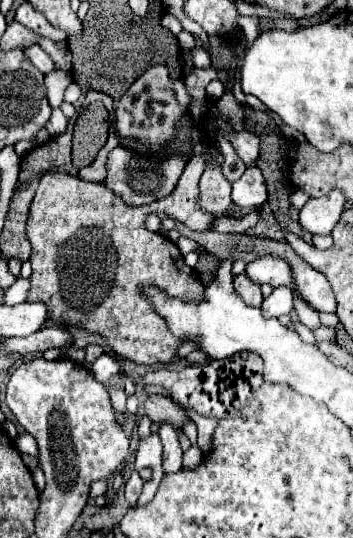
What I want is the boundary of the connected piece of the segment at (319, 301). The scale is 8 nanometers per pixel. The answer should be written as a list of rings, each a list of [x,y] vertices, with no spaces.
[[[253,238],[253,244],[247,244],[247,246],[239,244],[239,250],[267,252],[267,254],[275,254],[279,258],[283,256],[283,260],[291,268],[291,278],[293,278],[295,290],[301,294],[301,298],[317,312],[335,312],[337,310],[337,302],[335,302],[329,280],[321,272],[313,270],[289,244],[269,240],[269,238],[263,238],[259,242],[257,238]]]

